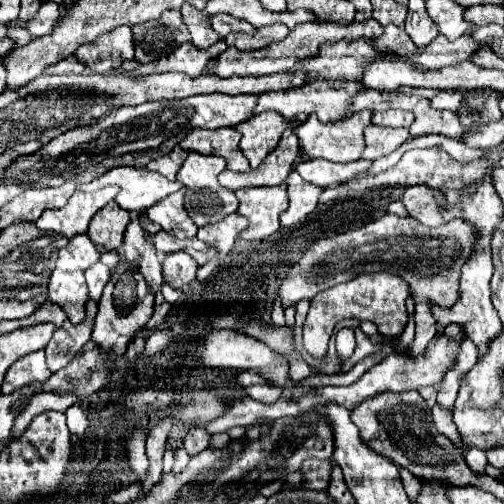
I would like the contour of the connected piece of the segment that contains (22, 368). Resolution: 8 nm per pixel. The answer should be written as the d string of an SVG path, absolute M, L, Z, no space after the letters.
M44 350L30 352L28 356L20 358L16 364L12 364L12 368L6 372L6 378L2 384L2 394L10 394L30 382L46 382L50 376L52 376L52 372L46 366Z

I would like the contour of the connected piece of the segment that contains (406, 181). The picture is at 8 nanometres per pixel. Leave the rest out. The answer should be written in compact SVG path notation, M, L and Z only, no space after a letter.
M428 148L428 150L410 150L406 152L400 162L396 166L392 166L390 170L374 176L374 178L366 178L360 184L366 186L380 186L380 184L392 184L392 186L414 186L414 184L434 184L434 186L442 186L442 188L462 188L466 182L474 182L478 178L482 178L486 172L486 164L482 160L474 160L468 164L460 164L456 160L452 160L444 150L438 148Z

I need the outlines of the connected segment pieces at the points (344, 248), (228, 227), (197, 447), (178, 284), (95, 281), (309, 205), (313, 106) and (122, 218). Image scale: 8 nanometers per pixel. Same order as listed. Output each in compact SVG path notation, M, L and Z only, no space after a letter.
M382 216L362 228L338 234L334 238L326 238L316 242L288 272L288 276L284 278L284 282L278 288L278 298L282 302L282 308L288 308L292 304L296 304L298 300L312 300L318 292L328 290L336 284L348 282L354 276L360 274L368 274L368 272L396 272L400 274L414 292L414 302L416 302L416 310L414 310L414 320L416 320L416 338L410 344L410 356L416 356L420 352L426 350L428 342L436 336L436 320L432 316L432 312L428 310L430 304L428 300L432 300L434 304L442 306L442 308L452 308L454 302L460 296L460 268L464 264L464 260L468 256L472 256L472 252L476 250L478 244L478 232L472 228L472 224L466 224L466 220L452 220L448 224L442 224L438 228L428 228L424 224L420 224L418 220L412 218L400 218L400 216Z
M230 214L226 216L224 220L216 222L216 224L208 224L208 226L202 226L198 228L198 240L206 242L208 246L216 248L220 258L226 260L238 234L248 226L248 220L240 214Z
M190 428L186 438L184 438L184 450L190 456L200 454L202 450L206 450L210 446L210 434L204 428Z
M174 252L174 254L166 254L164 262L162 262L162 274L164 274L164 282L168 282L172 288L182 288L186 284L190 284L196 276L196 262L192 256L188 256L186 252Z
M96 262L94 266L88 268L86 282L88 282L88 290L90 290L90 298L92 300L96 300L96 302L100 300L102 290L108 284L108 280L110 280L110 270L102 262Z
M294 170L290 172L290 176L286 180L286 190L288 190L290 206L280 214L280 224L284 228L296 224L298 220L302 220L310 212L314 212L314 208L318 206L318 196L322 194L320 186L314 186L314 184L302 180L302 176Z
M316 80L316 82L300 86L300 88L262 92L262 94L258 94L258 102L256 102L256 108L252 110L252 116L266 112L266 110L274 110L274 112L282 114L286 120L294 120L296 114L314 114L316 112L322 122L334 122L334 120L344 118L350 96L360 90L364 90L364 86L358 82L350 82L350 80Z
M110 202L92 218L88 228L88 238L104 250L118 250L124 242L124 232L128 222L130 214L122 210L116 202Z

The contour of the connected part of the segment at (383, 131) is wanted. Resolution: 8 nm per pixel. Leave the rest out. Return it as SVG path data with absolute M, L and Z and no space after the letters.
M368 124L368 128L364 130L366 150L362 158L376 160L378 156L386 156L394 152L400 144L404 144L408 138L410 138L408 128L384 128L384 126Z

